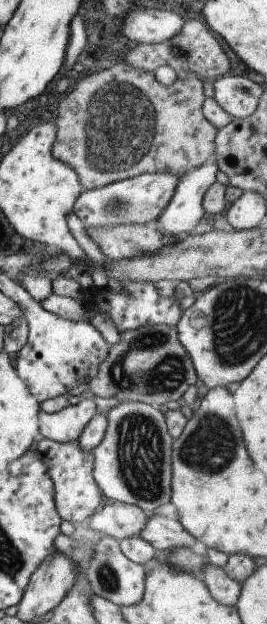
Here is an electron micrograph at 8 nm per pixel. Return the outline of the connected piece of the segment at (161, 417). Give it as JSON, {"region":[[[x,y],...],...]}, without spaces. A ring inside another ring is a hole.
{"region":[[[121,401],[106,414],[102,442],[92,452],[93,473],[107,501],[134,505],[147,514],[165,506],[171,499],[172,445],[166,416],[160,410],[138,401]]]}

